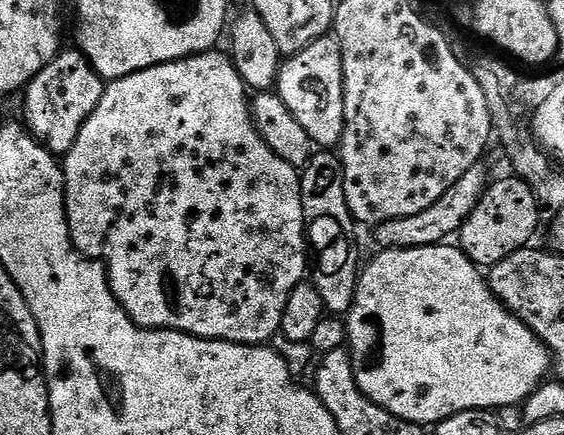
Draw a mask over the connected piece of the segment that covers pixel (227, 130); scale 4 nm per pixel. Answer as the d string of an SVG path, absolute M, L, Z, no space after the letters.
M209 51L207 53L196 53L193 57L184 57L181 61L171 61L165 65L155 65L149 69L138 71L134 75L126 75L122 79L111 82L105 88L98 107L84 121L82 131L78 131L78 139L74 147L63 158L62 168L64 170L64 206L68 216L68 230L72 241L77 249L93 261L99 261L108 273L108 286L112 288L112 294L118 299L118 303L128 313L135 325L141 325L143 329L173 329L179 333L189 333L195 337L205 337L211 341L233 341L243 345L262 345L271 342L275 335L280 333L282 323L282 311L286 311L286 299L290 299L290 291L298 287L300 281L305 280L310 269L310 250L304 232L304 208L302 207L302 187L300 186L300 173L286 159L278 159L274 151L262 139L258 127L252 121L252 107L250 104L250 93L246 88L244 80L238 75L231 56L227 52Z

